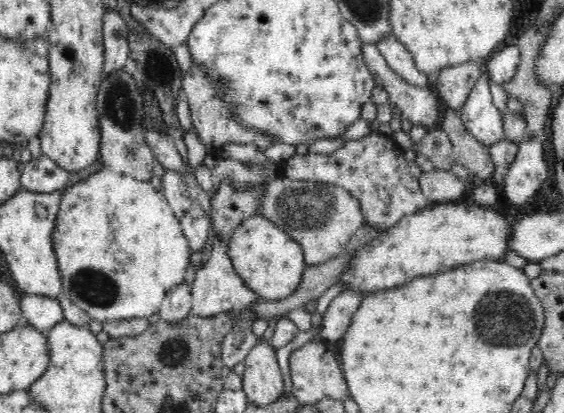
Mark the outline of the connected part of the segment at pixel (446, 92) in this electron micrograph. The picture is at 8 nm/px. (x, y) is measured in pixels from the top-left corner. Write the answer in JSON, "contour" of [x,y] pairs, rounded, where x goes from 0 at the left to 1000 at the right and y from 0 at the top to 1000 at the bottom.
{"contour":[[[832,150],[791,162],[778,174],[775,223],[789,259],[816,271],[832,223],[853,184],[853,153]]]}

